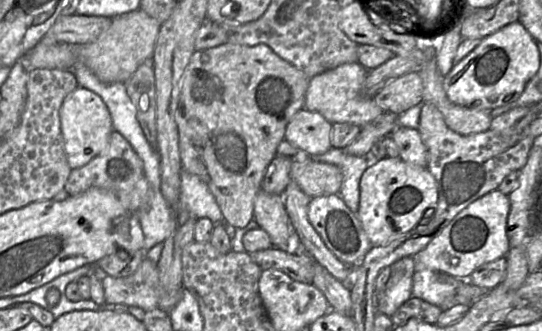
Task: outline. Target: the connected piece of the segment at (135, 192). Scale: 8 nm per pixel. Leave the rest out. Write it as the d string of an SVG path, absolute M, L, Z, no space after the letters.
M118 131L111 132L106 148L82 167L72 169L64 186L69 196L80 194L90 188L111 192L130 211L137 211L147 202L149 182L144 164L128 140Z

